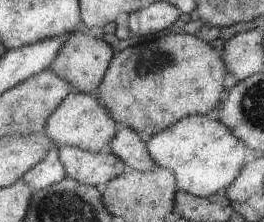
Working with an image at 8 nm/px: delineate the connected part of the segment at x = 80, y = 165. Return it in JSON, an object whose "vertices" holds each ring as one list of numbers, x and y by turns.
{"vertices":[[64,146,58,150,67,177,81,184,103,189,129,169,122,158,109,151,89,152,76,146]]}

